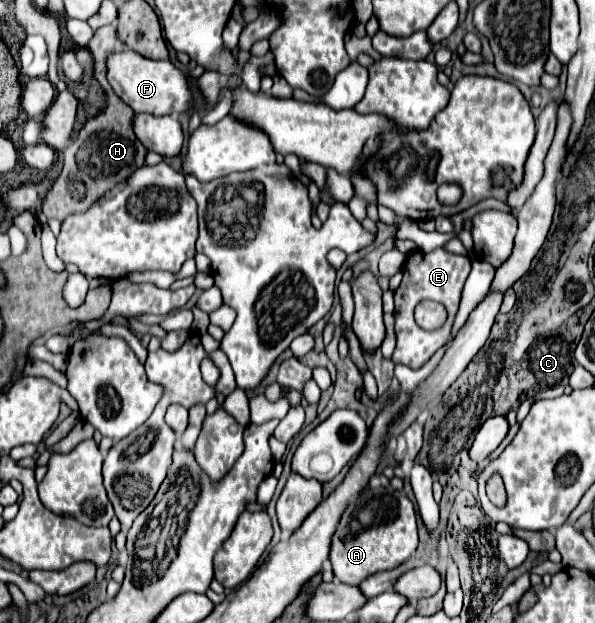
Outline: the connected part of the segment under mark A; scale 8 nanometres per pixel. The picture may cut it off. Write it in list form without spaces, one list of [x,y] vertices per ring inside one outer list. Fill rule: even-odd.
[[[366,486],[362,494],[352,498],[346,506],[336,532],[332,536],[330,562],[334,568],[334,578],[344,584],[358,586],[368,576],[394,570],[404,564],[418,546],[416,532],[416,510],[404,492],[392,486]]]

